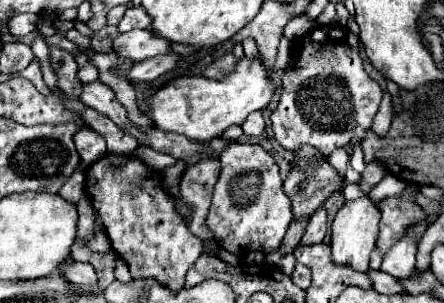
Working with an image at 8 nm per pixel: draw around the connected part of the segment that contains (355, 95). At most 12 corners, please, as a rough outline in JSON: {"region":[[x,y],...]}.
{"region":[[359,39],[295,43],[271,115],[285,149],[351,153],[381,103]]}

